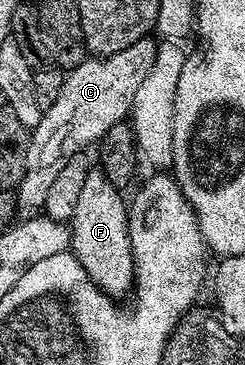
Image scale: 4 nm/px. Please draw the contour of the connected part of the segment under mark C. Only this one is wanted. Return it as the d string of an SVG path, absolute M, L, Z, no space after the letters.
M153 36L140 39L124 51L116 51L111 57L90 57L81 61L75 69L69 70L63 76L60 95L56 95L56 103L52 107L44 110L40 123L30 133L28 143L28 155L26 156L26 170L22 176L22 181L16 186L16 196L18 198L17 216L22 219L39 216L46 208L48 199L48 187L52 187L52 182L56 180L56 175L60 172L60 167L68 163L72 155L89 150L95 143L101 142L103 135L116 123L127 120L132 99L136 99L136 90L140 83L152 71L152 63L156 63L156 53L159 42Z

